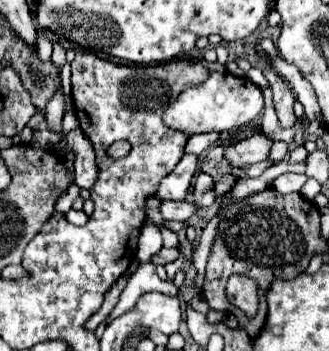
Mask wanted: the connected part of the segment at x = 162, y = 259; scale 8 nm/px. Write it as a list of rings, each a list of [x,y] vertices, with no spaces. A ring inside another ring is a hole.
[[[161,249],[153,257],[153,265],[167,265],[167,263],[173,263],[177,257],[179,257],[179,249]]]

